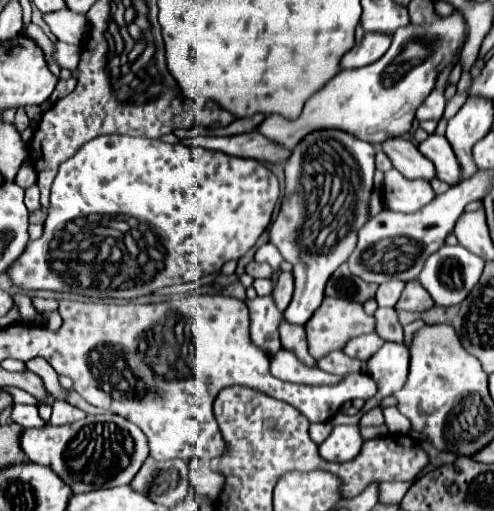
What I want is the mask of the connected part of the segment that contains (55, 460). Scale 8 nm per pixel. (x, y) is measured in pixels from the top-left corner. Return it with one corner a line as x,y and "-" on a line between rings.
116,414
86,416
66,426
46,424
44,428
26,428
20,434
20,446
30,462
52,468
74,494
130,484
148,458
146,436
138,426

